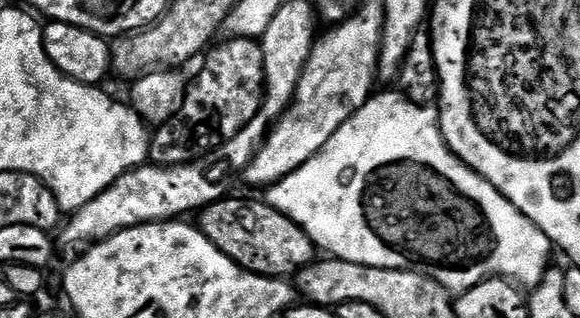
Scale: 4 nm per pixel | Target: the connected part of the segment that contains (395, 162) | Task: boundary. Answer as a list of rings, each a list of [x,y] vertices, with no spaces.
[[[375,92],[370,100],[366,101],[354,116],[348,118],[343,126],[332,135],[327,145],[314,157],[308,159],[308,163],[304,163],[296,171],[292,171],[284,180],[277,181],[273,187],[267,188],[264,200],[270,205],[275,205],[280,212],[288,215],[288,219],[297,223],[314,240],[315,246],[319,250],[327,249],[325,252],[329,256],[338,257],[341,261],[360,263],[381,269],[407,269],[413,273],[422,273],[436,283],[443,285],[454,295],[464,292],[465,289],[476,287],[476,283],[487,281],[490,277],[501,277],[522,287],[538,285],[551,264],[552,246],[550,240],[544,235],[544,231],[540,231],[540,227],[532,224],[504,195],[500,195],[500,191],[496,191],[496,187],[492,187],[492,183],[488,183],[488,179],[484,179],[475,169],[468,168],[448,148],[445,139],[442,138],[440,113],[434,105],[417,105],[403,97],[401,92],[393,92]]]

